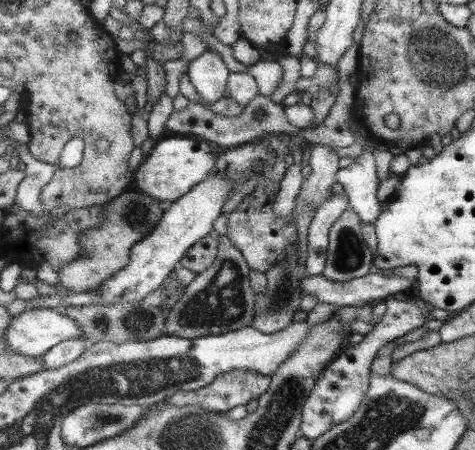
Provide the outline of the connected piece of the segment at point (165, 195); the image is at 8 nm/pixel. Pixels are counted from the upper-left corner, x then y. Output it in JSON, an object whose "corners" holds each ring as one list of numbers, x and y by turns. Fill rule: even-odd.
{"corners":[[177,137,155,143,152,153,141,161,135,169,134,188,163,204,171,204,180,196,186,195,195,184,202,183,214,166,214,150,206,142]]}

